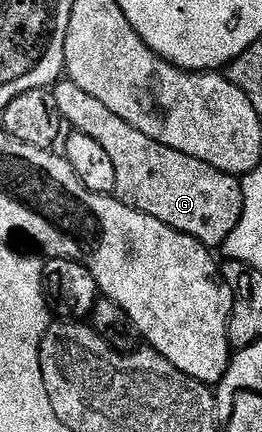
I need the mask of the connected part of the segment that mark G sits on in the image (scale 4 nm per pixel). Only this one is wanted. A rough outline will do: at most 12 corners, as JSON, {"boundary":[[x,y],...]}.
{"boundary":[[78,83],[51,86],[102,143],[115,196],[216,251],[241,178],[134,131]]}

